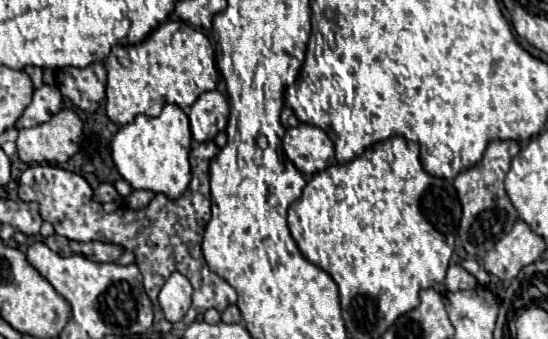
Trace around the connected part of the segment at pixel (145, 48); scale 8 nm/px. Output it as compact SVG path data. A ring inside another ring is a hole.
M167 21L143 43L113 47L105 59L107 69L107 115L113 123L127 125L139 113L159 115L163 105L173 103L181 109L195 103L205 91L223 88L224 79L215 67L215 51L205 33L185 21Z

